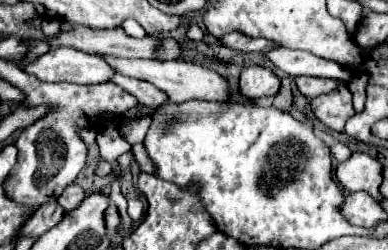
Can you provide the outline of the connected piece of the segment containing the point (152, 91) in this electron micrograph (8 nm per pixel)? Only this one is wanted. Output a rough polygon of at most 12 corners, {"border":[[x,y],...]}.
{"border":[[111,77],[111,83],[129,91],[141,105],[159,107],[167,95],[147,81]]}

